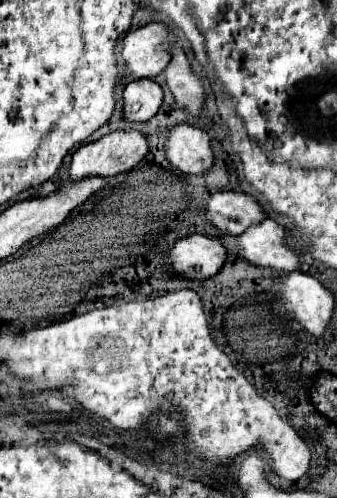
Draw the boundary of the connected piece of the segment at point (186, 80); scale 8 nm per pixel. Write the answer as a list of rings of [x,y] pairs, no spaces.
[[[169,44],[169,50],[171,50],[171,62],[163,70],[165,82],[167,82],[169,90],[173,92],[175,100],[181,106],[189,108],[189,112],[193,116],[199,116],[203,100],[205,100],[201,80],[191,72],[189,60],[187,60],[185,52],[177,44]]]

